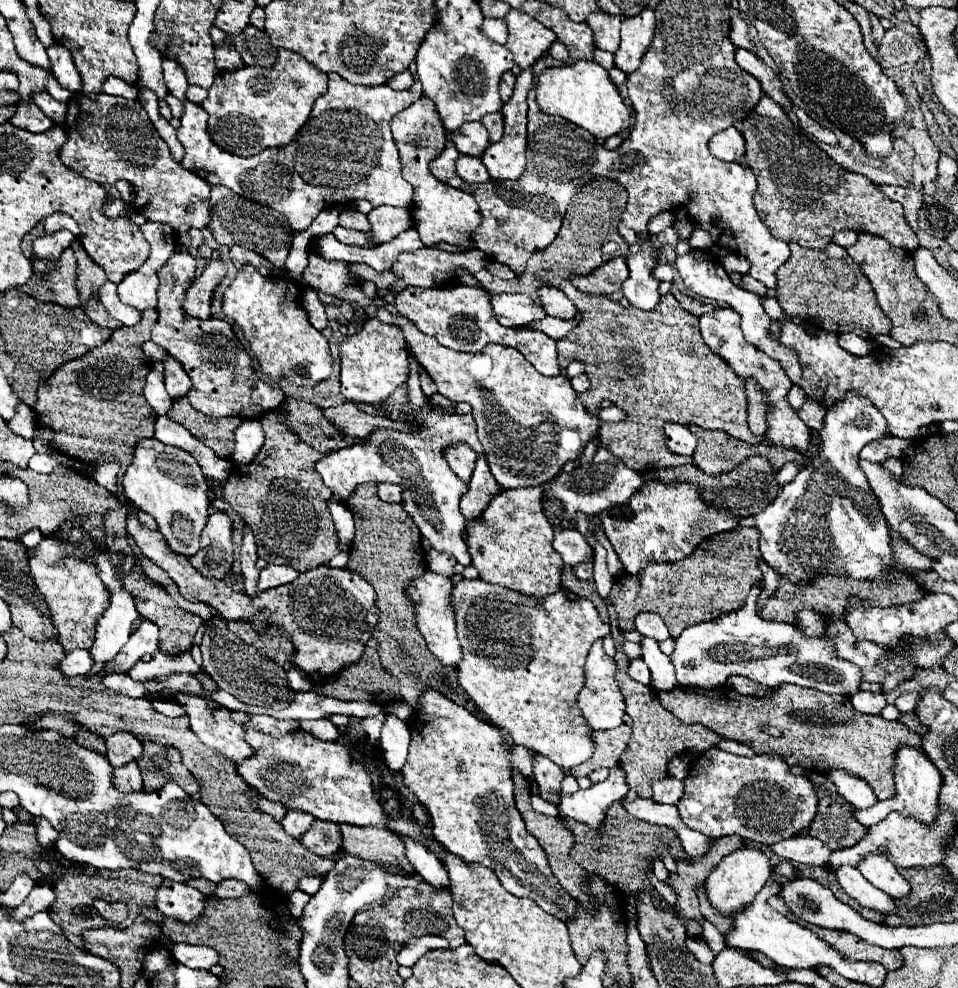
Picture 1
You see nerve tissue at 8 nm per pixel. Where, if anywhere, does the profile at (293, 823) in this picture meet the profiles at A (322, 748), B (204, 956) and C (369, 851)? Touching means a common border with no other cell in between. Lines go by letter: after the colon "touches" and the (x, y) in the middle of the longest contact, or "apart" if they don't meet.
A: touches (304, 811)
B: apart
C: apart

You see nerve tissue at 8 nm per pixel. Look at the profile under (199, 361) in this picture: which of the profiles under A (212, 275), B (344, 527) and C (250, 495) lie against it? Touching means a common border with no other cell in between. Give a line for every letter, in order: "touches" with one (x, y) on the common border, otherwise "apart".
A: touches (184, 309)
B: apart
C: touches (264, 413)

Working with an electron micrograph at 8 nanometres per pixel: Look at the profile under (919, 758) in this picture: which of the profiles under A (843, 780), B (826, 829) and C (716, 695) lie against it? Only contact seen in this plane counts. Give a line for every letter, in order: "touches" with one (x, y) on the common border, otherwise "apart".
A: touches (866, 808)
B: touches (856, 820)
C: touches (893, 770)

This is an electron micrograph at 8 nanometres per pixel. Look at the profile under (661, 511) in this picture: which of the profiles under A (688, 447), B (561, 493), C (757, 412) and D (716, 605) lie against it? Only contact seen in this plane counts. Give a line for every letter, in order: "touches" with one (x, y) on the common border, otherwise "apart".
A: apart
B: touches (627, 500)
C: apart
D: touches (681, 558)

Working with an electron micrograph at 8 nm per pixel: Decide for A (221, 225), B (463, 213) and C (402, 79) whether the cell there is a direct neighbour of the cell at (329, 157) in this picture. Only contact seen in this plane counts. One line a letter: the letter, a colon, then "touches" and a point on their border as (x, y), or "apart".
A: touches (231, 189)
B: touches (398, 150)
C: touches (403, 89)

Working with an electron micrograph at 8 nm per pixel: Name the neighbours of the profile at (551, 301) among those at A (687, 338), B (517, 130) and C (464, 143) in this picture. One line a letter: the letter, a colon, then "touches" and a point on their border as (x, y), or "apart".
A: touches (564, 293)
B: apart
C: apart

